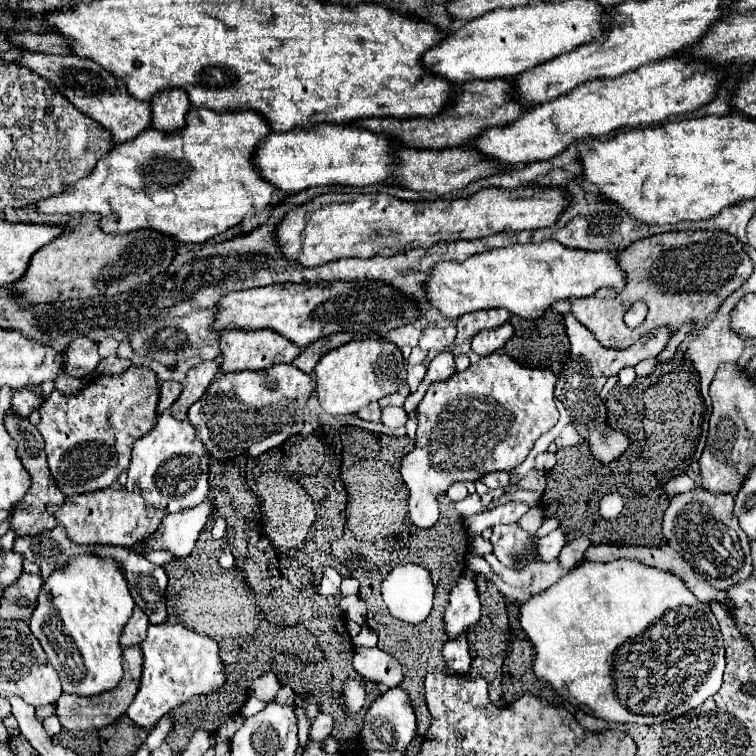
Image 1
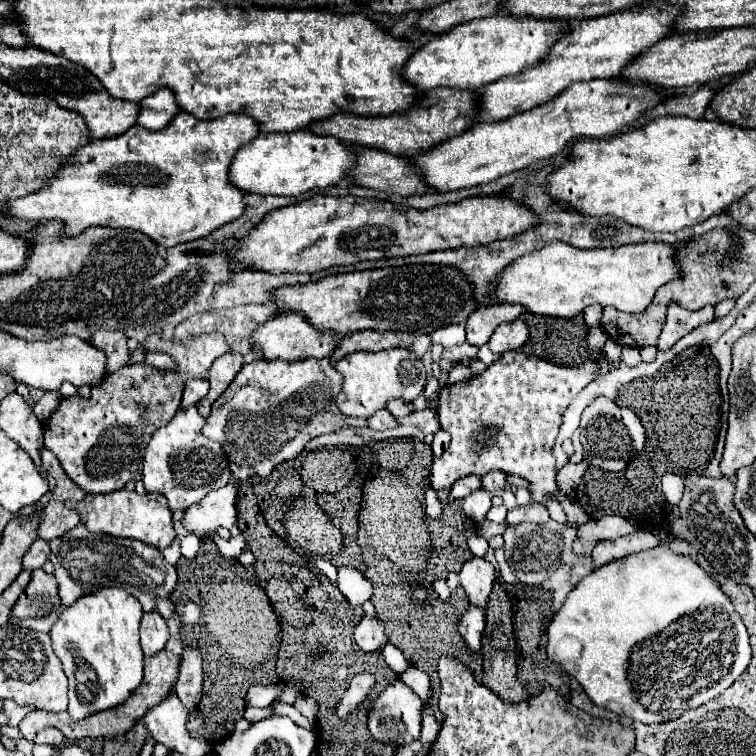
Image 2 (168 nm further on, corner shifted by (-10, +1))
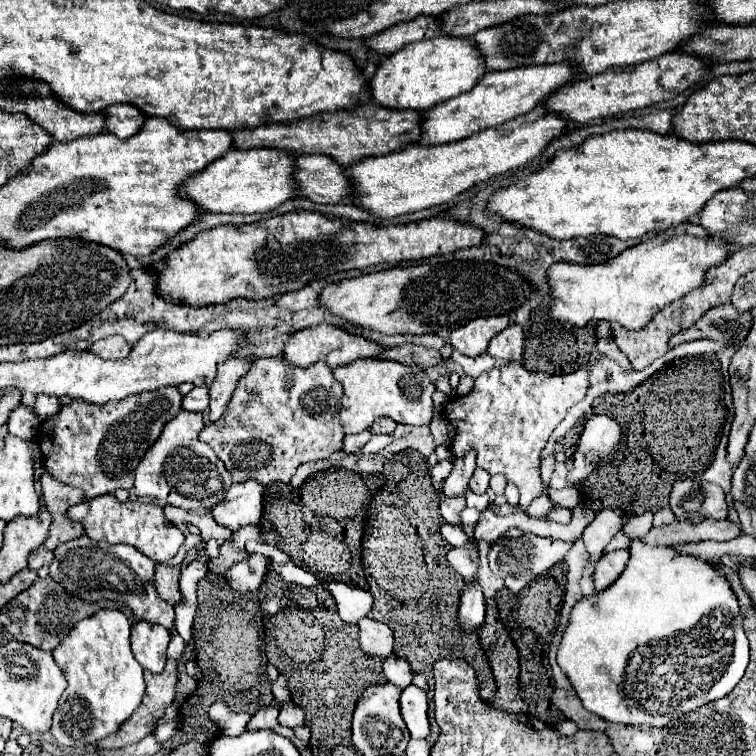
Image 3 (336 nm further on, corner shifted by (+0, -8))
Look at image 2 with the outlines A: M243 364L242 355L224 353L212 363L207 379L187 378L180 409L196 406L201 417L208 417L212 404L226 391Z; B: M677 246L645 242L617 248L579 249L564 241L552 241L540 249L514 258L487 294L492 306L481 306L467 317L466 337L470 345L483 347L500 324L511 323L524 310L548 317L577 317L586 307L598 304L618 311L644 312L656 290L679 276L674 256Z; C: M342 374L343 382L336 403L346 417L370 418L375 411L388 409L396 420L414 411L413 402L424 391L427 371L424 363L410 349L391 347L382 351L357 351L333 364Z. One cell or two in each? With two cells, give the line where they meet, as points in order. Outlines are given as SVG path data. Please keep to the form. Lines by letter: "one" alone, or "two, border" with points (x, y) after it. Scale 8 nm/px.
A: two, border (207, 379), (209, 384), (207, 393), (194, 405)
B: two, border (492, 306), (501, 302), (516, 302), (524, 309)
C: two, border (410, 402), (394, 397), (385, 405), (386, 407)

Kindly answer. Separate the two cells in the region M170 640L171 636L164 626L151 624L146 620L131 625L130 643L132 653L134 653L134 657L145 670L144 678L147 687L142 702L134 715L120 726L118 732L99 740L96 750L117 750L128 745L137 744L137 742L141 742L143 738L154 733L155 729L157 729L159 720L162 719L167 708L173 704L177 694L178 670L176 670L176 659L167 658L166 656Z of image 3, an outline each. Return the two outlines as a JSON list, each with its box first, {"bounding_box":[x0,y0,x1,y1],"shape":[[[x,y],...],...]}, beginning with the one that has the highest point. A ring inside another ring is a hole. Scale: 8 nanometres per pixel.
[{"bounding_box":[131,620,171,672],"shape":[[[146,620],[131,625],[132,653],[147,672],[163,672],[170,640],[171,636],[164,626],[151,624]]]},{"bounding_box":[96,658,178,750],"shape":[[[167,658],[163,672],[153,673],[144,671],[144,678],[147,687],[139,707],[134,712],[134,715],[120,726],[118,732],[110,734],[110,736],[103,740],[99,740],[96,745],[96,750],[117,750],[125,748],[128,745],[141,742],[143,738],[154,733],[155,729],[158,727],[159,720],[164,716],[164,712],[167,711],[167,708],[173,704],[173,701],[175,701],[175,695],[177,694],[176,683],[178,682],[178,670],[176,670],[176,665],[176,659]]]}]

